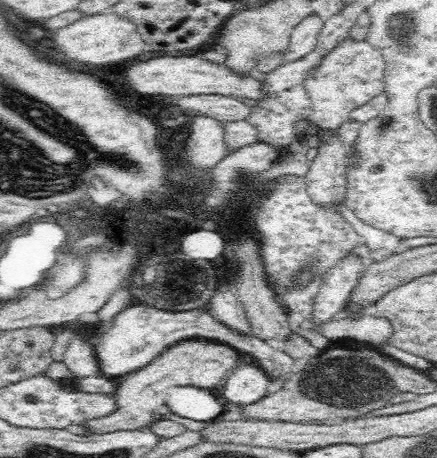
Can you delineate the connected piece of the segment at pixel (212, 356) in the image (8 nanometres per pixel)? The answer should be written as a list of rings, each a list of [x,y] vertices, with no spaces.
[[[182,340],[166,348],[160,356],[136,372],[120,376],[114,392],[113,409],[105,415],[85,418],[80,426],[86,430],[86,436],[98,436],[118,431],[138,430],[149,426],[161,418],[166,410],[167,391],[170,388],[191,386],[198,390],[213,390],[215,384],[226,378],[227,374],[240,365],[247,357],[244,352],[214,340]]]

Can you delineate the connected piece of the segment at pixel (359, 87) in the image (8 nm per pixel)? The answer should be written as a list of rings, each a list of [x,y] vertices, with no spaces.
[[[344,40],[326,59],[306,88],[312,101],[312,131],[335,132],[350,119],[350,111],[385,90],[385,60],[367,42]]]

